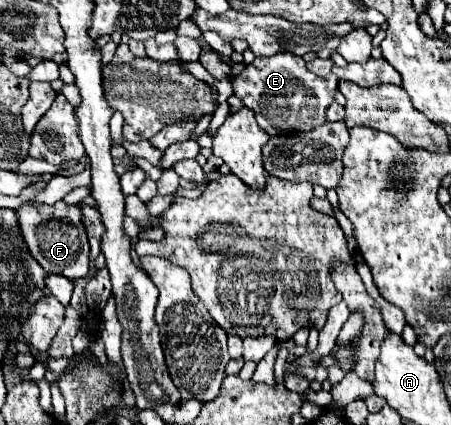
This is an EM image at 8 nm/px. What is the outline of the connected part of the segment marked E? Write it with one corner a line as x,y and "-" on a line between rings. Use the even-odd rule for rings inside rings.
277,53
271,57
255,57
255,61
247,64
245,71
233,77
235,95
255,113
255,119
261,129
269,135
283,133
303,133
311,131
317,125
325,123
325,111
335,99
337,91
337,75
317,77
307,71
303,57
293,53

